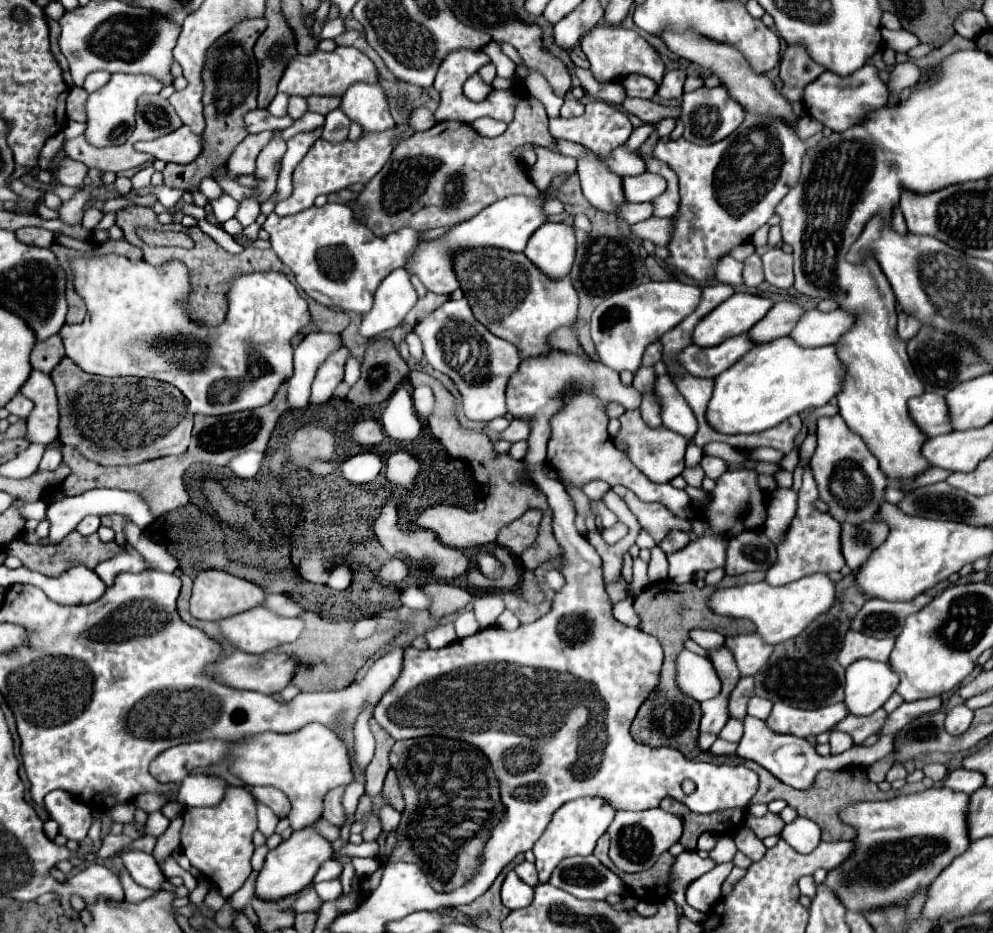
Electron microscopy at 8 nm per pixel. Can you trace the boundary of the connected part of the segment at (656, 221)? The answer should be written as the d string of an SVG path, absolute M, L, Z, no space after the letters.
M651 217L631 225L631 231L636 238L648 239L656 245L666 246L672 233L672 217Z

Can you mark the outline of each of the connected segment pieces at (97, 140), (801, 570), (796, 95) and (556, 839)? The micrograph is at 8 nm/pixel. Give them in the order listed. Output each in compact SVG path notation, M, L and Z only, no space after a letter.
M114 73L112 79L100 87L98 91L90 93L86 99L86 131L84 139L94 147L110 147L110 145L122 145L134 131L134 109L136 99L142 93L158 93L164 85L150 77L150 75L126 75L126 73Z
M810 465L804 467L802 487L798 492L798 513L784 537L784 541L778 545L778 559L774 567L768 569L766 581L770 585L784 585L790 581L796 581L804 575L812 573L832 573L840 571L844 567L842 553L838 549L838 531L840 523L830 513L820 513L814 503L818 501L818 487L814 481L814 475L810 471Z
M788 47L782 53L782 61L780 61L780 79L784 83L782 95L792 103L802 103L804 87L812 83L822 71L824 67L814 63L806 55L804 47Z
M580 797L570 803L564 803L552 817L550 825L546 827L540 841L534 845L536 855L536 871L538 871L538 885L546 883L550 877L550 871L560 863L564 857L572 855L590 855L596 847L596 841L606 833L608 825L614 819L612 807L604 799L592 799L592 797Z

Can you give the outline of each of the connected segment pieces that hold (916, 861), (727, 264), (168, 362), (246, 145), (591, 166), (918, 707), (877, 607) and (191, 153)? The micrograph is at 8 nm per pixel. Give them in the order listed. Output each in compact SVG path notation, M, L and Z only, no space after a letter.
M938 785L914 795L900 795L890 801L874 801L874 803L856 803L848 805L840 811L842 821L856 827L858 847L854 857L842 863L838 869L830 871L826 877L826 885L838 891L842 903L846 903L848 911L866 911L866 907L882 907L882 903L898 903L906 905L906 899L918 893L922 887L930 885L944 867L948 867L958 855L962 855L970 847L966 817L968 817L970 795L962 791L952 791L950 787Z
M726 255L718 261L718 267L716 267L716 281L722 281L722 283L730 283L732 287L740 287L742 285L742 263L736 261L734 257Z
M104 255L104 257L92 257L92 259L72 259L72 269L74 269L74 287L76 293L86 301L88 315L84 323L65 324L60 331L66 347L66 357L70 357L82 371L100 375L100 377L150 377L158 379L164 383L170 383L172 387L180 389L184 397L190 401L190 411L194 415L224 415L224 413L236 413L242 409L256 409L260 405L266 405L272 401L274 393L278 391L280 383L292 377L292 355L294 349L290 345L292 337L302 333L302 327L310 323L310 313L306 301L298 295L296 287L286 279L282 273L250 273L243 274L240 277L230 281L230 291L228 291L228 311L226 319L216 325L216 327L204 327L202 323L196 323L188 315L188 293L190 293L190 283L188 283L188 269L182 261L168 261L160 267L148 265L146 261L126 261L120 255Z
M270 131L256 133L256 135L248 135L236 147L236 151L230 155L230 159L228 159L228 171L232 175L254 173L254 161L258 157L258 153L264 149L264 145L268 145L270 139L272 139L272 133Z
M592 151L578 157L578 175L582 193L592 207L614 213L616 205L624 201L622 177L614 175Z
M934 697L934 699L920 699L920 701L912 701L912 703L902 703L896 711L892 711L892 713L886 717L886 723L884 723L880 735L896 733L896 731L900 731L904 725L908 725L912 719L916 719L918 715L938 711L940 705L942 705L942 701L940 701L938 697Z
M922 593L916 595L910 601L884 601L884 599L870 599L858 615L852 619L852 627L858 633L870 635L870 637L896 637L904 621L910 613L922 609L926 603L930 603L930 595Z
M182 125L180 129L172 131L170 135L162 135L152 141L134 143L136 151L148 153L154 159L162 159L166 163L192 163L194 157L202 151L202 139L190 131L190 127Z

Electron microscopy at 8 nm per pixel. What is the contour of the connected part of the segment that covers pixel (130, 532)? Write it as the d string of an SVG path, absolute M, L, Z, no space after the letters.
M128 521L124 527L126 527L124 533L128 535L128 541L130 541L138 551L142 551L140 555L142 555L154 569L168 571L168 573L174 573L174 571L178 569L178 565L180 565L178 559L176 559L174 555L170 555L164 545L154 543L150 537L146 537L146 533L144 533L140 527L136 527L132 521Z

